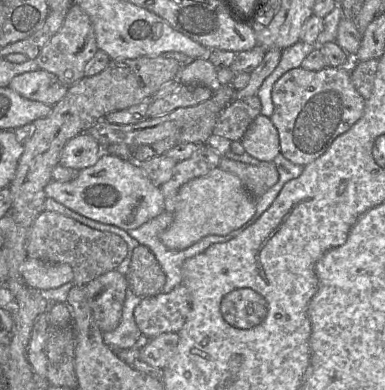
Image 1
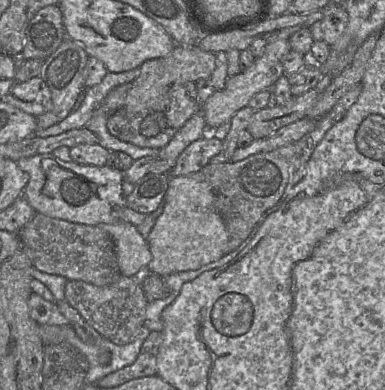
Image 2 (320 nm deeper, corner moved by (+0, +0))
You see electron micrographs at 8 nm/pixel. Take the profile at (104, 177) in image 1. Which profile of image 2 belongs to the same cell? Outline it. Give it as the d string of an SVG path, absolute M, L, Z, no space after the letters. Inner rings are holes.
M53 153L21 158L17 164L30 176L23 196L36 213L90 226L121 221L121 212L127 207L122 186L124 172L108 165L89 166L80 165L73 161L64 162ZM44 159L50 159L56 163L48 170L47 175L42 166Z

